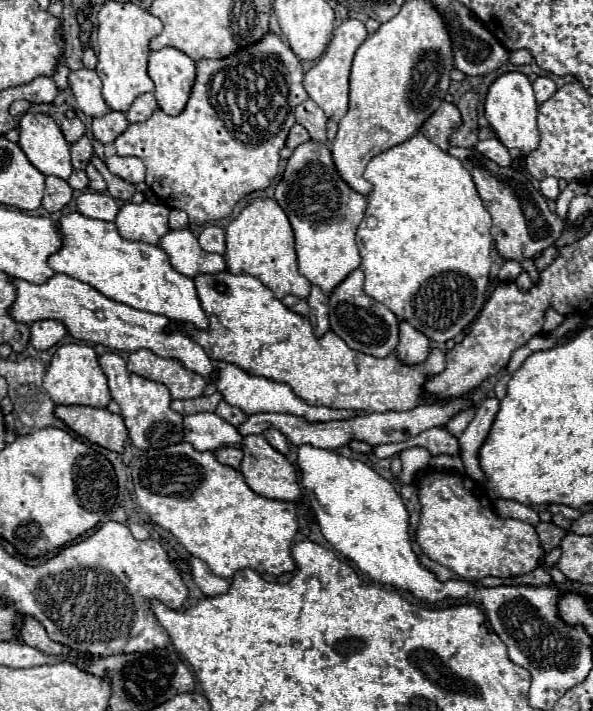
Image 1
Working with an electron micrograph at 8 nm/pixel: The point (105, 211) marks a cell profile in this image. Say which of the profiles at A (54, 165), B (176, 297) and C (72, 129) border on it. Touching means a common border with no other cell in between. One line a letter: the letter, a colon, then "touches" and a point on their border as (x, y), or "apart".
A: apart
B: touches (93, 217)
C: apart

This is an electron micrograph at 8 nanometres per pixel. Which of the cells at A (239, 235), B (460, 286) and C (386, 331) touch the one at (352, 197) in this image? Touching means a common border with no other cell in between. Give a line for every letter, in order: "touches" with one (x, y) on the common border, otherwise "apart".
A: touches (293, 241)
B: touches (356, 230)
C: touches (343, 279)

